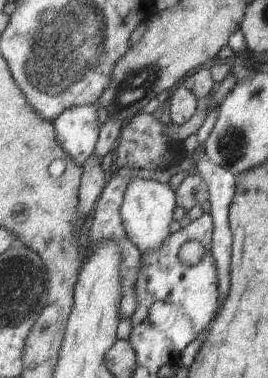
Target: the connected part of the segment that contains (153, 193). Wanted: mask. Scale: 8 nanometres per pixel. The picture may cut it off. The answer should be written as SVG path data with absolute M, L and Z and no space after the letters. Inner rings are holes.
M132 176L128 179L123 202L119 212L122 225L130 241L139 249L139 254L158 249L170 235L169 226L173 222L173 211L177 206L176 194L169 184L162 184L150 178Z

